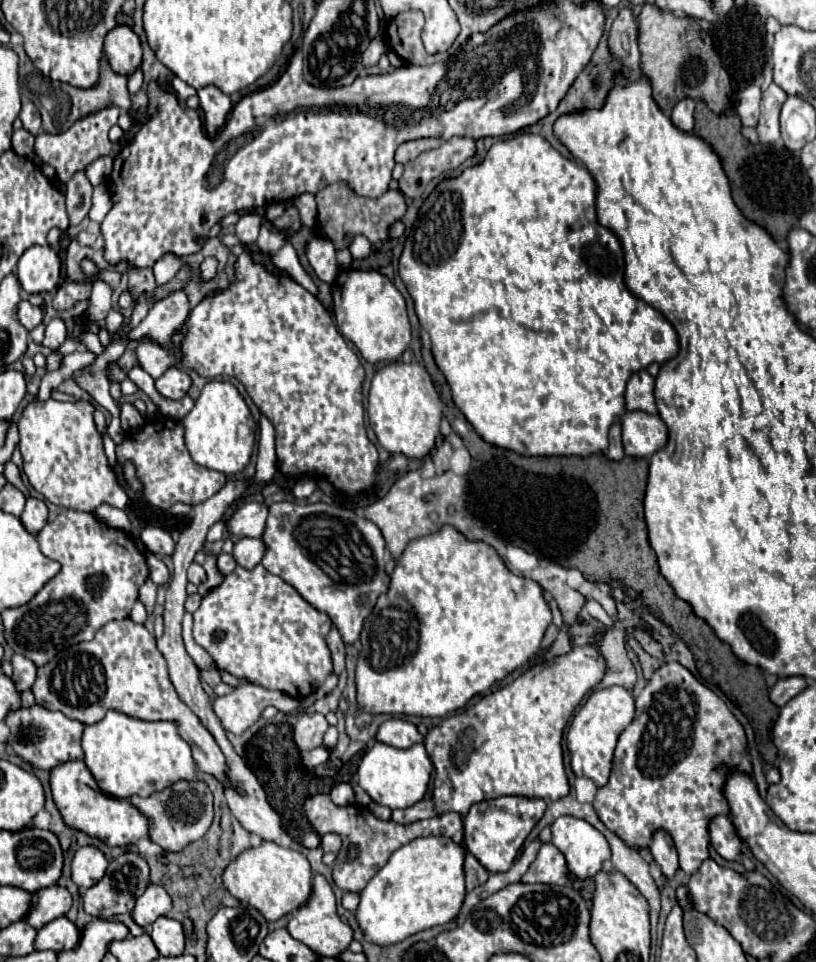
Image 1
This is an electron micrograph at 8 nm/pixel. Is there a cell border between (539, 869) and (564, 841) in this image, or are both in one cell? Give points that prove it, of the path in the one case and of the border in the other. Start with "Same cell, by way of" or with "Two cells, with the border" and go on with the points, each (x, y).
Two cells, with the border (551, 842), (554, 845), (554, 848), (557, 848), (558, 852), (561, 852), (562, 856), (565, 857), (567, 875), (570, 877), (570, 880), (577, 882)

